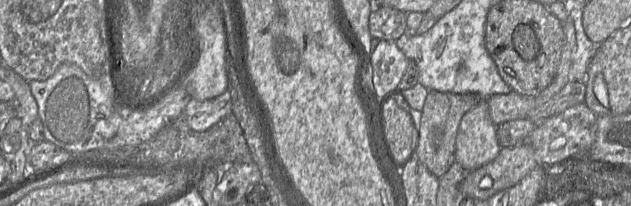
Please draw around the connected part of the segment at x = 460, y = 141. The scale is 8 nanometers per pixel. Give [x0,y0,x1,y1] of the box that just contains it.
[455,99,501,172]

